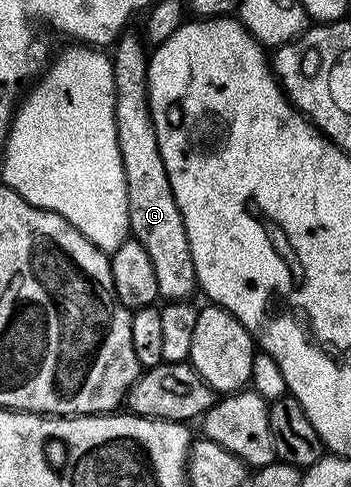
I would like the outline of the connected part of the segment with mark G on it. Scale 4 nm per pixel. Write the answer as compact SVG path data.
M121 34L110 51L116 94L114 125L129 205L128 230L131 238L140 242L150 256L150 265L154 265L154 273L158 277L160 295L169 295L167 298L172 301L184 301L191 291L197 290L194 261L190 257L190 243L186 241L182 213L178 209L178 201L174 201L170 179L166 177L166 165L162 165L162 153L158 149L158 137L148 104L149 52L139 34L128 34Z

